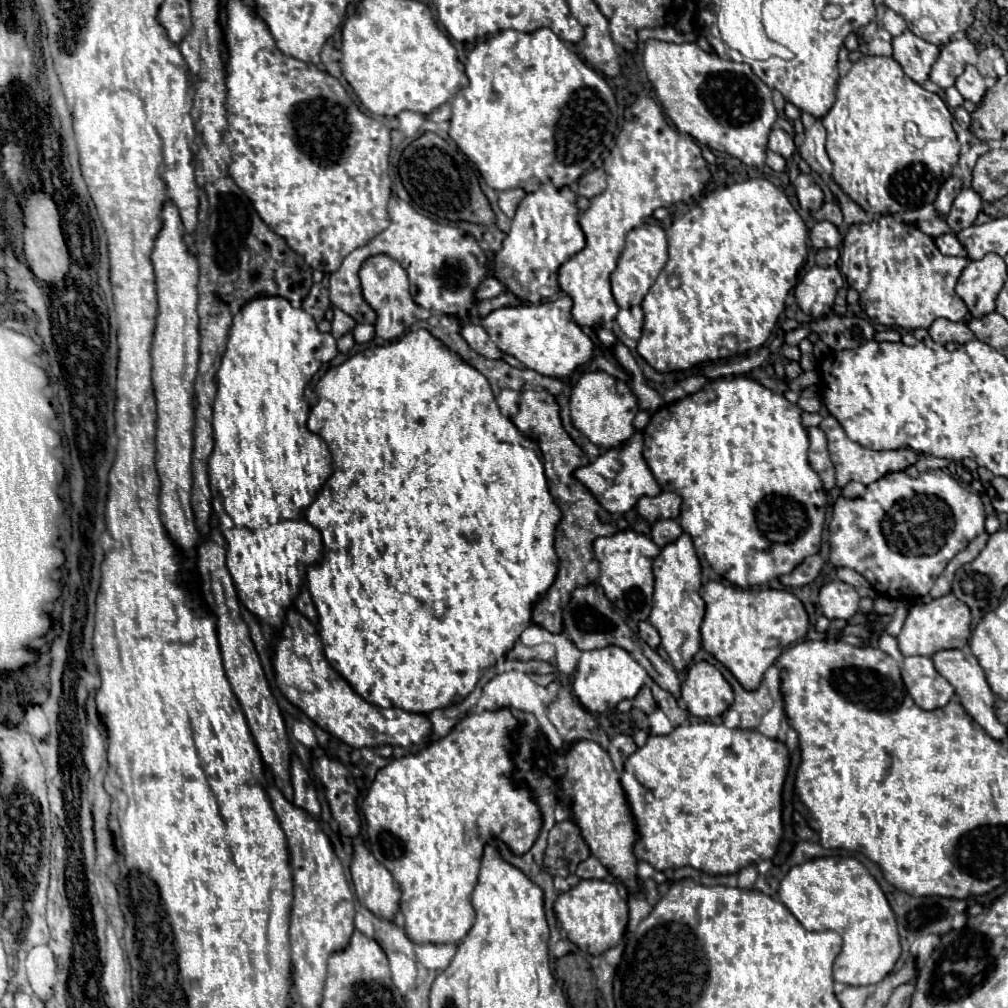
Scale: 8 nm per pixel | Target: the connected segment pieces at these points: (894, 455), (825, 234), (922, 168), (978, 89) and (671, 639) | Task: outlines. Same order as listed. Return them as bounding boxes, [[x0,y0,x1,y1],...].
[[819,416,917,488],[809,222,841,248],[823,56,961,214],[955,66,987,106],[649,534,705,674]]

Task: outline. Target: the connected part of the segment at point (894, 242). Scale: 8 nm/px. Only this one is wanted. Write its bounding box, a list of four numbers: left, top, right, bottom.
[841,216,967,330]

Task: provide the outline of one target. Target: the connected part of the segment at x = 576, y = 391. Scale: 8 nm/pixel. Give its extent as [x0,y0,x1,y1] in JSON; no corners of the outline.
[571,370,639,448]

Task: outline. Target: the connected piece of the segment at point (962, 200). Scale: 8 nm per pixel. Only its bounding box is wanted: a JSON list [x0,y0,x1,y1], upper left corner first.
[945,188,983,232]

